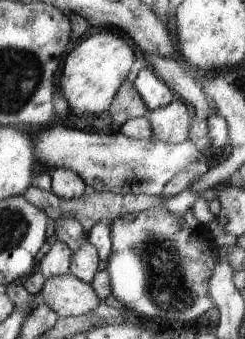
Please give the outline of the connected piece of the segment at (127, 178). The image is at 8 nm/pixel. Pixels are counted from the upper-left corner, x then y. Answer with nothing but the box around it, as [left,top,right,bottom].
[34,114,229,195]

